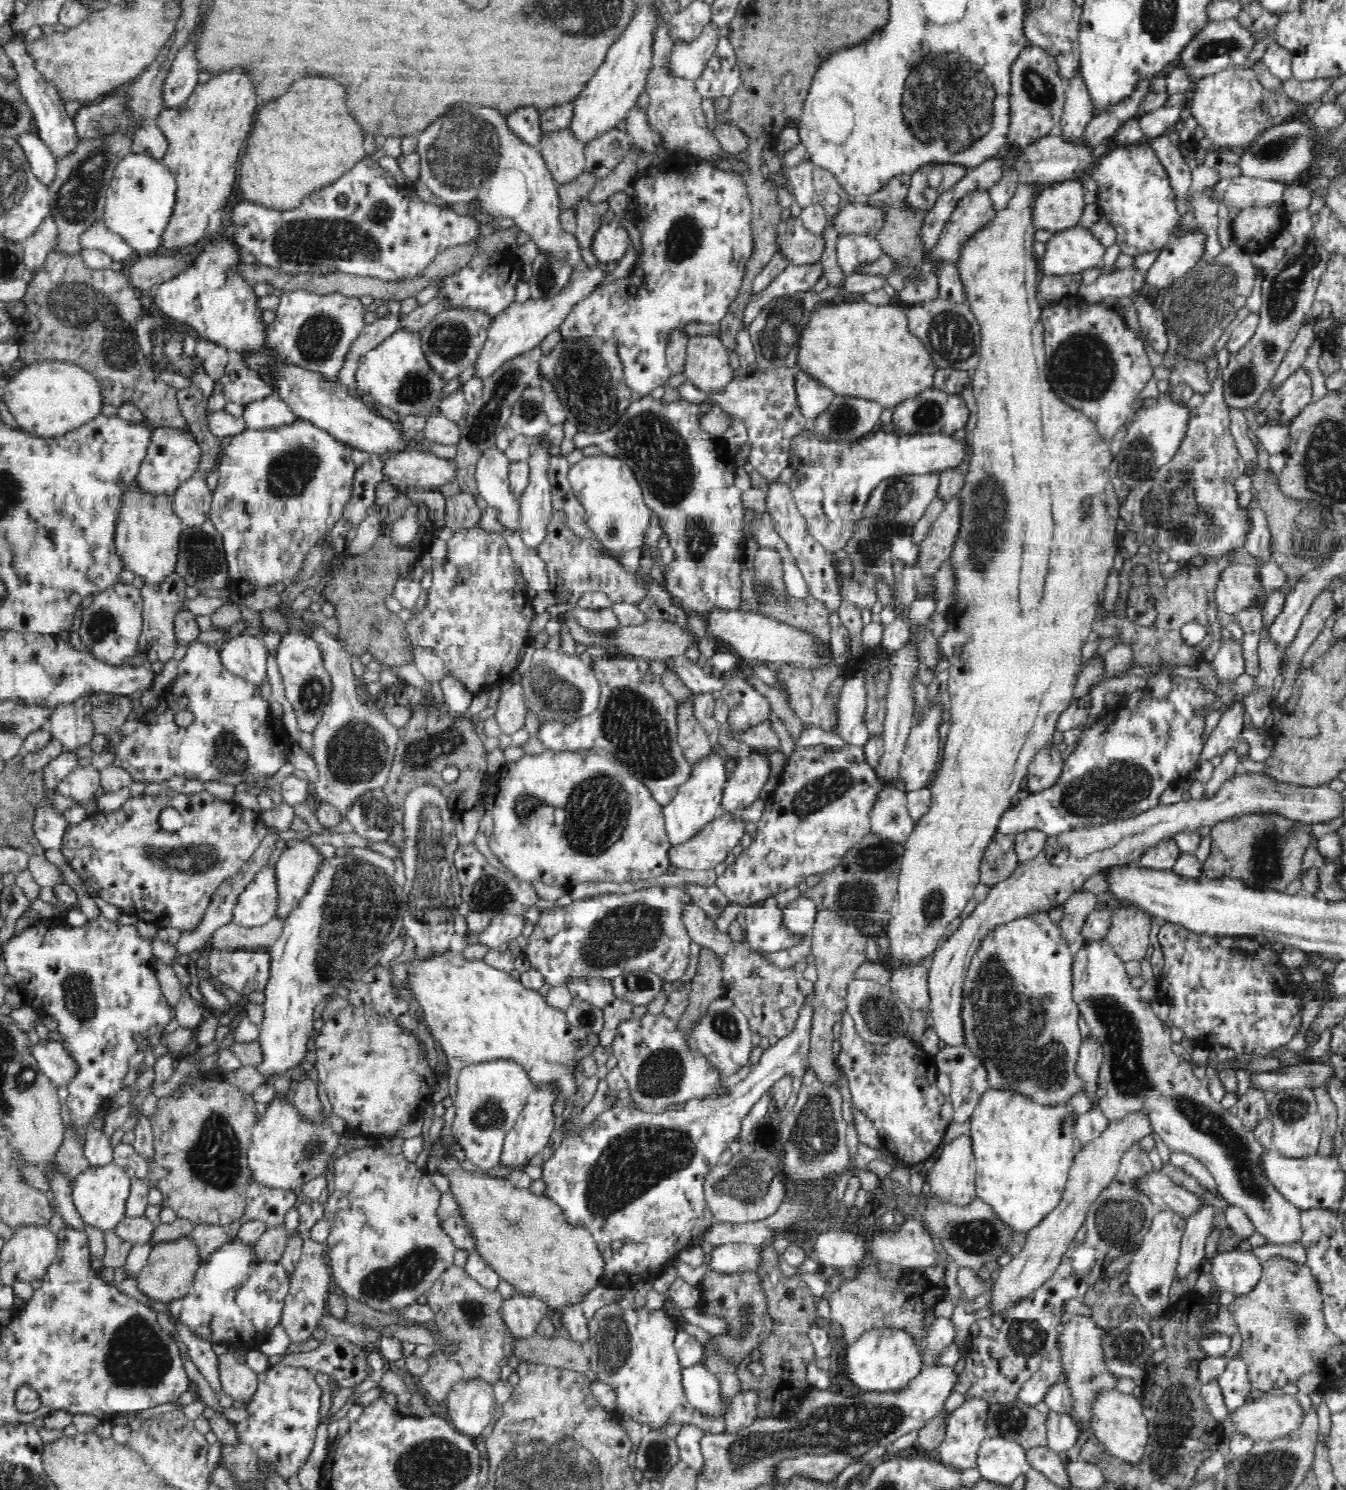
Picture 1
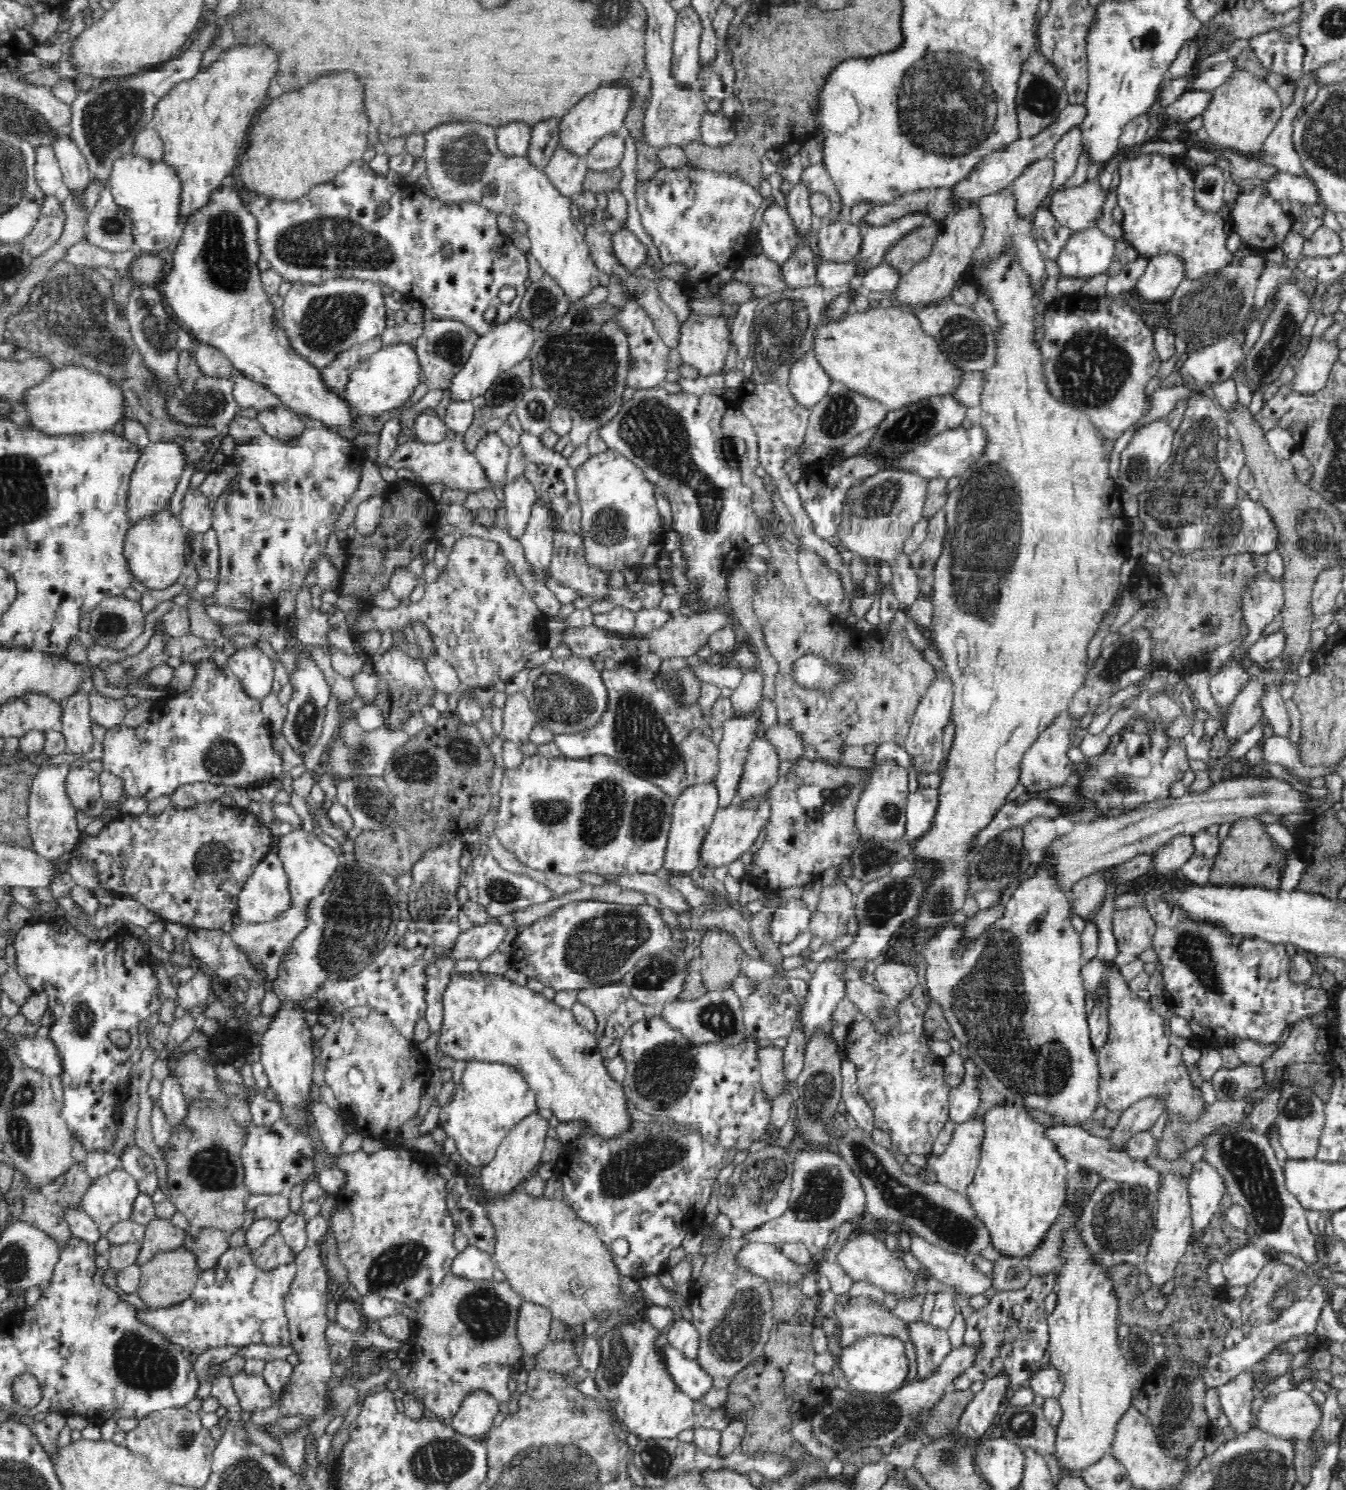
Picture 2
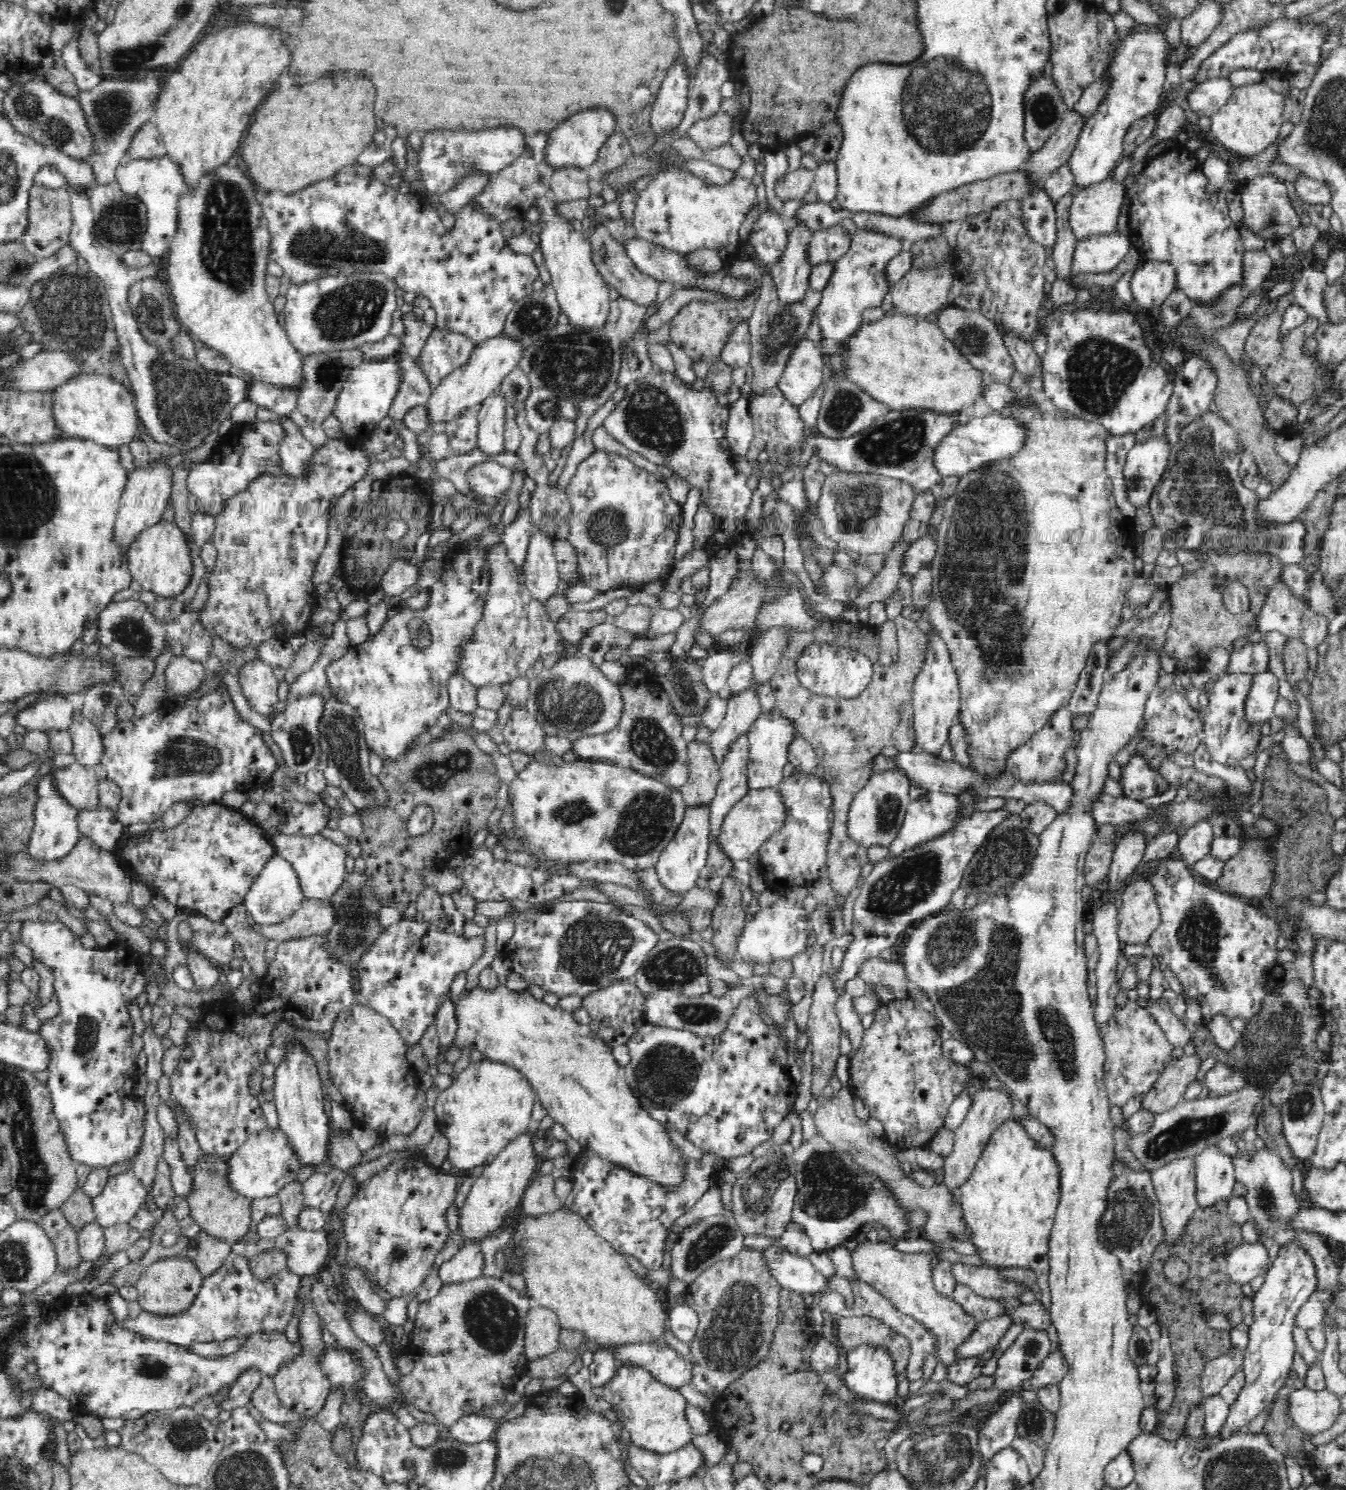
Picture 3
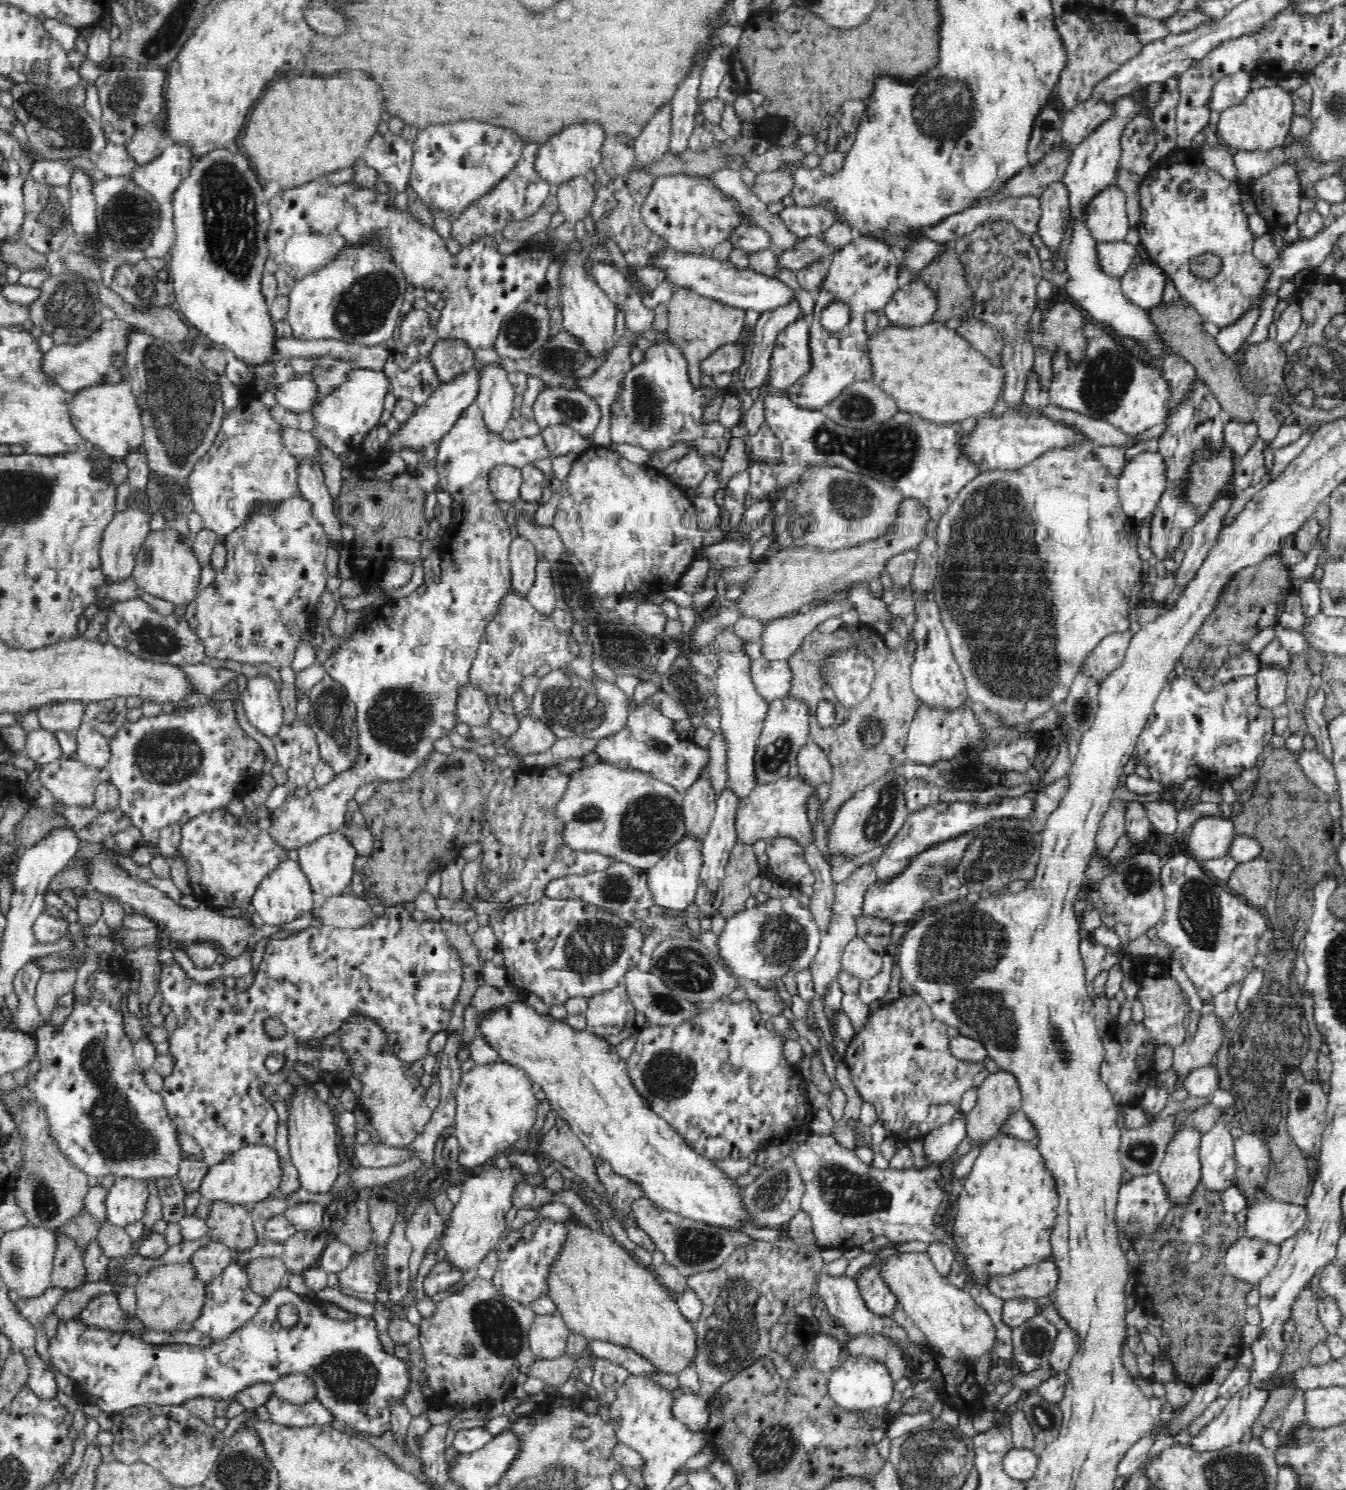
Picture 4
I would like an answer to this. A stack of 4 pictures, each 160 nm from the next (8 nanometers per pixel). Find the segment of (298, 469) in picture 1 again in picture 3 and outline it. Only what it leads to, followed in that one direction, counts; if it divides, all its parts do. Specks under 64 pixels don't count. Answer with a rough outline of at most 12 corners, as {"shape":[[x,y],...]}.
{"shape":[[331,439],[215,517],[198,620],[234,649],[311,627],[328,508],[365,476]]}

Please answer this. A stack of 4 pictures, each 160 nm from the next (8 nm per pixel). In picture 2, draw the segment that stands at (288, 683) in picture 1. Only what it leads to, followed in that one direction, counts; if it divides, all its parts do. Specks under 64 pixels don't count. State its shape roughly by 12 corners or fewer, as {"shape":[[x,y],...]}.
{"shape":[[303,650],[281,732],[306,756],[318,744],[330,685]]}

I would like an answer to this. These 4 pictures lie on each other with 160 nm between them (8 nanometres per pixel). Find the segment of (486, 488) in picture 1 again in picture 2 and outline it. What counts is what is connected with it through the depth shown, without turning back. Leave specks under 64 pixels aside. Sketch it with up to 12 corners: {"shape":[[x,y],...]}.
{"shape":[[486,432],[472,451],[492,479],[492,492],[507,484],[510,447]]}

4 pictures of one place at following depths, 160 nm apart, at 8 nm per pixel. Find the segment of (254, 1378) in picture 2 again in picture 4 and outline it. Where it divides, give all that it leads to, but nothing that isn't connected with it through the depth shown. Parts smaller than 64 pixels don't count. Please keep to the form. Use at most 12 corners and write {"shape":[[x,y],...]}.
{"shape":[[273,1394],[265,1406],[287,1427],[322,1426],[334,1420],[315,1399],[292,1404]]}

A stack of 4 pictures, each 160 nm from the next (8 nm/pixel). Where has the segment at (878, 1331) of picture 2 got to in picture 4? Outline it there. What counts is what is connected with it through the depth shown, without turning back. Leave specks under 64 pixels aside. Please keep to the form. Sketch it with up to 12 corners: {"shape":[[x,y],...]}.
{"shape":[[880,1335],[852,1338],[850,1356],[884,1365],[894,1382],[906,1361],[894,1341]]}

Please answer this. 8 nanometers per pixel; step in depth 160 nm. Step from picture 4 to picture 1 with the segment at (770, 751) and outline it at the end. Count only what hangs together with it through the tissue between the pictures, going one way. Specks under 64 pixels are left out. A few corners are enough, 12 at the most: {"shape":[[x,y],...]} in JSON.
{"shape":[[752,750],[726,781],[724,810],[740,813],[764,796],[770,755]]}

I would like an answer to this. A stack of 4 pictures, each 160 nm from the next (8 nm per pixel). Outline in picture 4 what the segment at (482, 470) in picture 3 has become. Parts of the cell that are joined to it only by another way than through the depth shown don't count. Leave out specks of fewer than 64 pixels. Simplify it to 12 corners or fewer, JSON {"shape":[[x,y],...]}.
{"shape":[[498,466],[491,492],[500,501],[521,499],[522,469]]}

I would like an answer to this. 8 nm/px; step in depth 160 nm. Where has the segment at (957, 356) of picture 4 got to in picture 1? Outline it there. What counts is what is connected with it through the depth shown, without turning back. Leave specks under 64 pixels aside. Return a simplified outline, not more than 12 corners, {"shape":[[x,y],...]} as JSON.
{"shape":[[825,303],[799,367],[835,394],[898,407],[938,369],[906,308]]}

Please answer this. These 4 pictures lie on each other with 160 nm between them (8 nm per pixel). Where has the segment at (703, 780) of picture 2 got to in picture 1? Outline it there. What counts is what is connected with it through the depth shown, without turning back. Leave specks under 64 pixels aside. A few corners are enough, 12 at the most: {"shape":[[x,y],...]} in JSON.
{"shape":[[691,699],[678,706],[677,741],[692,766],[713,747]]}

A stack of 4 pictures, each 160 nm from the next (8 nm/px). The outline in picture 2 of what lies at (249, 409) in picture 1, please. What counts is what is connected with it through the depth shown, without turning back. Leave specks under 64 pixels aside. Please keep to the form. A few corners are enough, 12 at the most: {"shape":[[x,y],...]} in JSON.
{"shape":[[282,407],[258,412],[266,433],[282,443],[305,432],[300,414]]}

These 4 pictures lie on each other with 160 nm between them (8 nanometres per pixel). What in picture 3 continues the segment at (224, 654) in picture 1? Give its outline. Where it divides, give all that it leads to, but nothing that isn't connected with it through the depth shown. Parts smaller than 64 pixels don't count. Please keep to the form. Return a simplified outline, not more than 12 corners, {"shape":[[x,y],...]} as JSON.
{"shape":[[261,659],[239,669],[241,690],[254,712],[270,720],[278,679]]}

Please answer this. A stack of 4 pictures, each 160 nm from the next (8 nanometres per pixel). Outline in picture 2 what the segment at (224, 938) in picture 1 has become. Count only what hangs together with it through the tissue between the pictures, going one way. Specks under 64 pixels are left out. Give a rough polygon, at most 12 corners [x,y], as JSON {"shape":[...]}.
{"shape":[[308,905],[274,921],[234,920],[236,948],[260,955],[267,981],[279,976],[286,950],[313,922]]}

